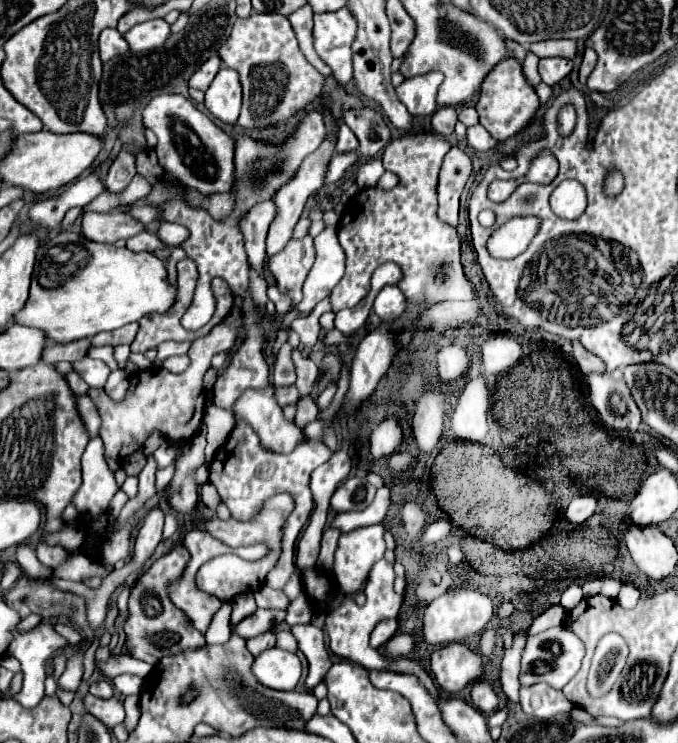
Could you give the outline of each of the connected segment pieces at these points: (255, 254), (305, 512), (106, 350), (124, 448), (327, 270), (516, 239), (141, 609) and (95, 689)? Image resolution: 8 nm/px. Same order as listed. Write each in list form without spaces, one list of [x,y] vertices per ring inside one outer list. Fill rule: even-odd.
[[[258,203],[258,207],[252,207],[242,221],[242,233],[246,241],[246,251],[252,269],[264,277],[264,263],[266,263],[266,235],[268,227],[278,215],[276,205],[270,203]]]
[[[236,423],[234,431],[230,433],[230,437],[226,439],[226,443],[222,445],[220,457],[216,457],[216,461],[212,461],[210,465],[210,483],[218,489],[220,497],[226,501],[232,517],[236,519],[252,519],[252,515],[258,511],[258,507],[264,503],[264,499],[268,499],[270,495],[282,493],[282,491],[290,491],[290,495],[294,495],[294,511],[286,521],[284,527],[284,537],[282,537],[282,555],[280,561],[276,565],[276,569],[272,569],[266,577],[266,585],[270,585],[272,589],[284,589],[284,585],[288,583],[288,579],[292,577],[292,573],[296,571],[295,554],[296,543],[301,530],[308,523],[309,517],[315,507],[315,503],[310,489],[310,473],[326,463],[334,453],[318,439],[302,439],[298,443],[298,447],[288,453],[270,453],[268,449],[264,449],[260,445],[258,435],[254,433],[254,429],[248,423]]]
[[[91,347],[87,356],[94,359],[102,359],[104,363],[108,363],[110,369],[118,367],[118,363],[114,359],[114,349],[112,347]]]
[[[220,323],[208,335],[196,339],[188,351],[190,365],[184,373],[176,375],[166,369],[146,369],[146,371],[130,373],[128,375],[130,387],[122,401],[112,401],[104,389],[90,389],[88,397],[96,403],[98,413],[102,417],[100,437],[104,441],[104,455],[122,463],[134,451],[142,449],[144,441],[154,431],[160,431],[168,441],[174,441],[174,443],[192,439],[192,435],[198,431],[202,423],[204,405],[206,405],[202,377],[208,371],[210,361],[216,353],[228,351],[234,347],[238,327],[240,325],[234,325],[234,323],[230,325]]]
[[[326,227],[320,235],[314,239],[316,245],[316,263],[312,265],[306,281],[304,281],[304,289],[302,289],[302,301],[292,307],[288,313],[282,315],[280,321],[280,331],[278,331],[278,345],[284,345],[288,341],[288,329],[290,323],[294,319],[298,319],[304,313],[310,313],[314,309],[314,305],[322,299],[326,299],[330,295],[330,291],[334,289],[334,285],[342,279],[344,275],[344,261],[346,255],[338,243],[338,229]]]
[[[520,215],[512,217],[504,225],[500,225],[488,239],[488,253],[496,259],[514,259],[524,253],[538,233],[540,219],[536,215]]]
[[[178,543],[170,553],[158,557],[150,565],[150,569],[146,569],[134,583],[128,599],[130,617],[124,623],[126,649],[134,659],[156,665],[166,655],[176,655],[194,647],[202,647],[206,643],[204,635],[194,629],[188,617],[178,607],[174,607],[174,603],[168,597],[168,587],[182,577],[188,559],[190,559],[188,549],[182,543]]]
[[[96,681],[90,685],[90,693],[100,697],[100,699],[110,699],[112,697],[112,685],[108,681]]]

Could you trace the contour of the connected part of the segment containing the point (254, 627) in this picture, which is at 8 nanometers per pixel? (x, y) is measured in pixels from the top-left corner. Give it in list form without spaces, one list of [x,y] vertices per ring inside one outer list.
[[[258,609],[256,613],[252,613],[244,621],[240,621],[236,627],[232,627],[232,631],[250,639],[250,637],[256,637],[260,633],[280,627],[284,623],[284,619],[286,619],[286,611],[282,611],[282,609]]]

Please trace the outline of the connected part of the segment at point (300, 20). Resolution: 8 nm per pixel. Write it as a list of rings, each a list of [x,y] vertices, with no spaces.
[[[310,5],[294,11],[292,15],[288,15],[290,23],[292,23],[292,29],[296,33],[296,39],[300,43],[300,49],[302,53],[306,55],[306,59],[322,73],[322,75],[332,75],[330,67],[326,63],[322,63],[322,59],[316,55],[314,51],[314,45],[312,45],[312,27],[314,27],[314,11]]]

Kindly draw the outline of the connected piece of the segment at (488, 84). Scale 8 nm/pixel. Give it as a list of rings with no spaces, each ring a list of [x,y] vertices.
[[[506,57],[498,63],[484,79],[480,97],[476,101],[476,111],[480,115],[480,123],[498,123],[498,121],[534,121],[536,111],[540,107],[536,91],[524,81],[522,67],[514,57]]]

